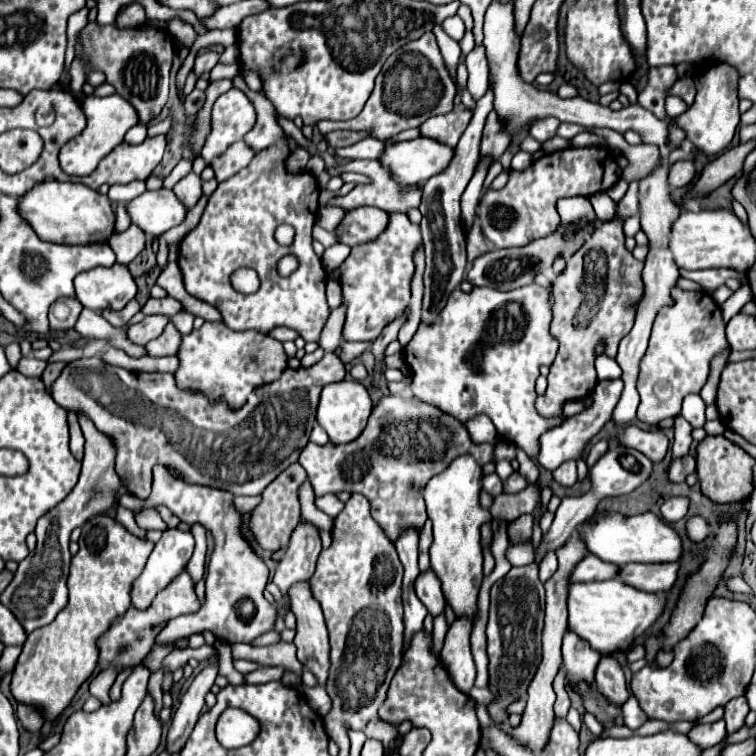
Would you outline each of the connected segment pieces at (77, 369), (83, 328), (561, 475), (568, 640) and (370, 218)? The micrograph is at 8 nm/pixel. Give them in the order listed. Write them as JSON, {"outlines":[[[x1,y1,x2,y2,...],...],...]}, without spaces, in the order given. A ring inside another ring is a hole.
{"outlines":[[[326,354,318,364,310,368,284,368,282,376,276,382,264,384,256,388,242,408,232,408,226,400,210,400,204,392,192,388,180,388,174,380,174,374,146,374,146,372,130,372,118,366,110,366,100,358,82,358,66,364,62,374,52,386,52,398,58,406,68,412,84,414,94,422,100,432,106,432,114,438,118,456,116,468,124,482,128,482,128,490,138,498,150,496,152,486,152,466,162,464,176,470,184,482,212,486,220,490,228,490,234,496,258,496,262,490,290,464,298,462,302,448,310,440,310,432,316,422,316,408,320,392,326,384,338,382,346,376,346,368,336,354]],[[82,310,76,326,74,326,82,336,88,336,88,338,114,338,114,346,116,348,122,348,126,350,128,356,132,358,142,358,142,356,148,356,146,348,144,346,134,346,126,340,126,334,122,328,114,328,110,326,104,318,98,316,98,312,92,312,92,310]],[[568,460,564,462,562,466,558,466,554,472,552,472,554,480,560,484,560,486,572,486,576,480,578,480,578,474,576,474,576,460]],[[568,630,564,634,562,658,564,658,564,666,566,666,566,672,568,672,572,684,576,684,580,680,584,680,584,682,594,680,594,668,600,660,600,654,594,648,590,648,590,644,586,644,586,640,576,636,576,632,572,632,572,630]],[[362,206,350,210,344,216,342,224,338,226,338,240,348,246,372,242,386,230,388,222,390,222,388,212,376,206]]]}

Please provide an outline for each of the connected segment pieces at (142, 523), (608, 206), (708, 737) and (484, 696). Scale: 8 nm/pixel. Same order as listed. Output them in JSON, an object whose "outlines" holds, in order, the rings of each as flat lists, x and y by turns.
{"outlines":[[[146,508,144,512,140,514,134,514,136,516,136,522,140,528,146,528,146,530,166,530,168,526,160,520,158,512,154,512,154,508]],[[598,192,589,197,595,214,601,221,611,220,617,209,617,204,608,196,607,192]],[[718,720,712,724,698,724,688,734,690,734,690,740,694,740,694,744,698,744,700,748,710,748,726,736,726,726,724,726,724,720]],[[474,686,468,694,472,698,474,698,477,703,482,702,482,704,484,705,488,705,495,699,495,696,490,692,488,688,479,689]]]}

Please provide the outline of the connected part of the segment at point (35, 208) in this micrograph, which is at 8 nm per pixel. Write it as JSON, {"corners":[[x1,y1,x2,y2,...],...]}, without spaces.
{"corners":[[46,182,20,198,20,212,30,222,34,232,46,242,54,244,108,244,114,234,116,214,112,210,112,202,106,194,92,190,84,184,72,182]]}

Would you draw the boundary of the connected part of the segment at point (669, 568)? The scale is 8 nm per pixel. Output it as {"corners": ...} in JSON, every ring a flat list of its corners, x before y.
{"corners":[[626,564,622,566,620,580,644,592,668,592,678,580,680,564]]}

